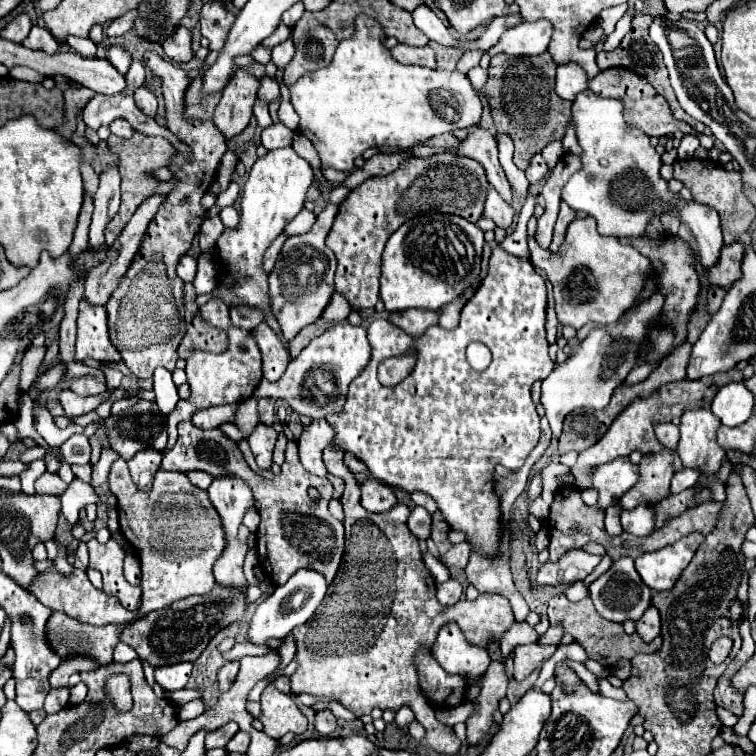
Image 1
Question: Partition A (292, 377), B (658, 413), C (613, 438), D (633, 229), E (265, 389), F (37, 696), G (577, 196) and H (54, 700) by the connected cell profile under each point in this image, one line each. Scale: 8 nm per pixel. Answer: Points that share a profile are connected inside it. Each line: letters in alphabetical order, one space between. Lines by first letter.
A E
B C
D G
F
H

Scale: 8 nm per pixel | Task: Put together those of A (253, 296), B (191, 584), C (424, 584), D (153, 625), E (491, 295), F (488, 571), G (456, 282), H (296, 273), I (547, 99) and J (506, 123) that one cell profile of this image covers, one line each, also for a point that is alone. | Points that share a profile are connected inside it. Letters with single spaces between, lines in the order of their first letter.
A
B
C
D
E
F
G
H
I J

